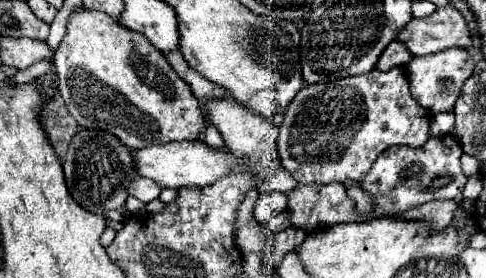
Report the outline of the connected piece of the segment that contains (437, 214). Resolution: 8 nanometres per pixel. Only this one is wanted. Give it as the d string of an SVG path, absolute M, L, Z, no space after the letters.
M433 200L429 204L421 204L421 208L413 208L413 212L405 212L405 216L401 216L401 218L425 220L435 230L441 230L451 224L457 204L459 204L457 200Z

